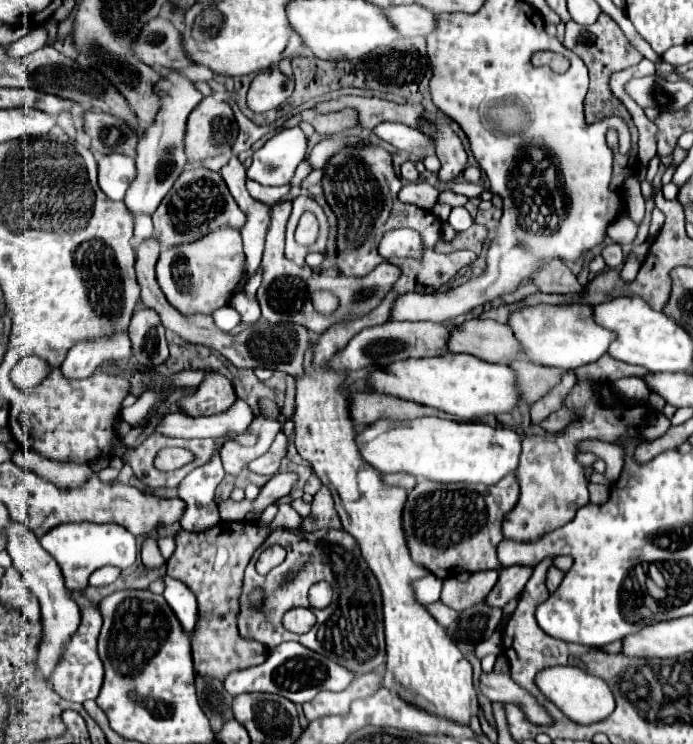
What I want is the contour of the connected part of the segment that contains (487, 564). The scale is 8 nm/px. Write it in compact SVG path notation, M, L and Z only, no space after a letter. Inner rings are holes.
M504 476L498 484L440 484L420 480L406 498L402 528L410 556L438 578L460 572L500 570L496 546L504 540L502 518L518 502L516 476Z

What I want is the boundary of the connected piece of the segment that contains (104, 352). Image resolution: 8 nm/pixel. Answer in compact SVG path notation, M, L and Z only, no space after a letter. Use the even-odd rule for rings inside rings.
M128 334L96 338L94 342L84 340L68 352L62 364L62 374L66 378L88 378L102 364L102 360L130 358L130 352L132 344Z

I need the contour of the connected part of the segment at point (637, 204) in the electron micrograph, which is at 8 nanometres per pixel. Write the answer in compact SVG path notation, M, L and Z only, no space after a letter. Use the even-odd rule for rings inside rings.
M626 176L624 180L624 188L628 188L628 212L630 212L630 218L634 220L634 224L640 224L642 218L644 218L644 196L640 192L640 182L636 180L636 176Z

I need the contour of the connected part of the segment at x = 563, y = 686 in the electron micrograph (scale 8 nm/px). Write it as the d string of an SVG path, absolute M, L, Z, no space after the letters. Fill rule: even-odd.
M552 666L544 668L536 676L536 686L538 690L552 702L556 704L564 716L574 720L576 724L594 724L604 718L608 718L614 712L614 696L606 682L598 676L592 676L580 668L574 666Z

